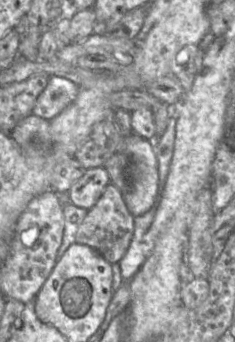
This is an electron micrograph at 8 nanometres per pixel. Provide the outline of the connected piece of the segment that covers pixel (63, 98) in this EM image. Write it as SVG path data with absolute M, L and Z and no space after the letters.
M49 76L46 88L36 99L32 114L50 121L75 100L78 92L79 86L71 80Z

